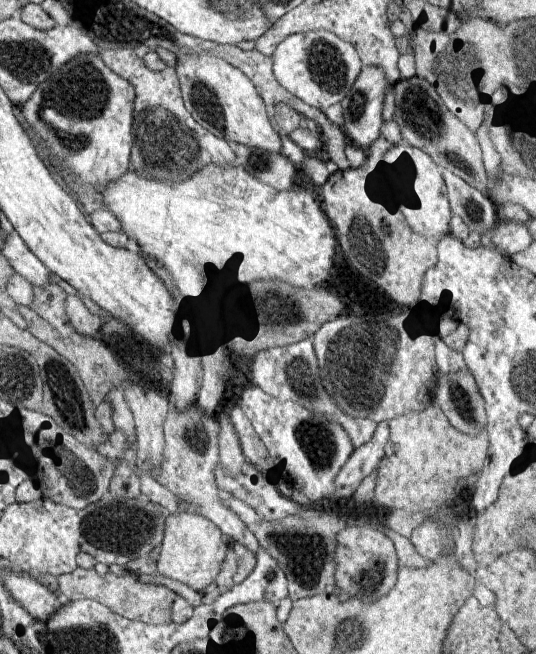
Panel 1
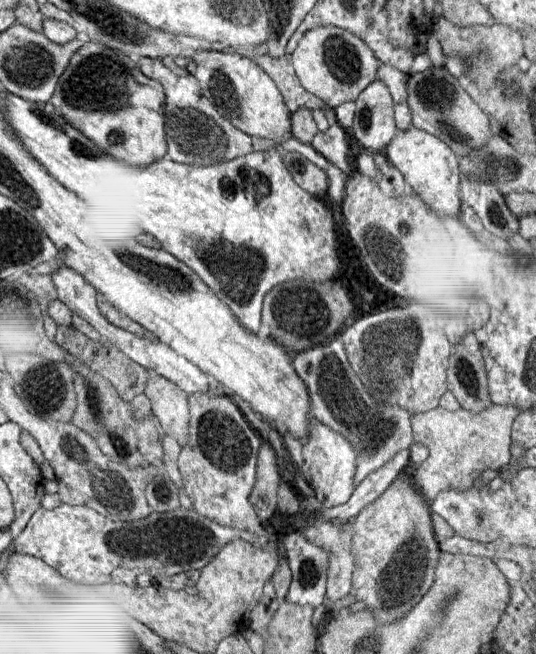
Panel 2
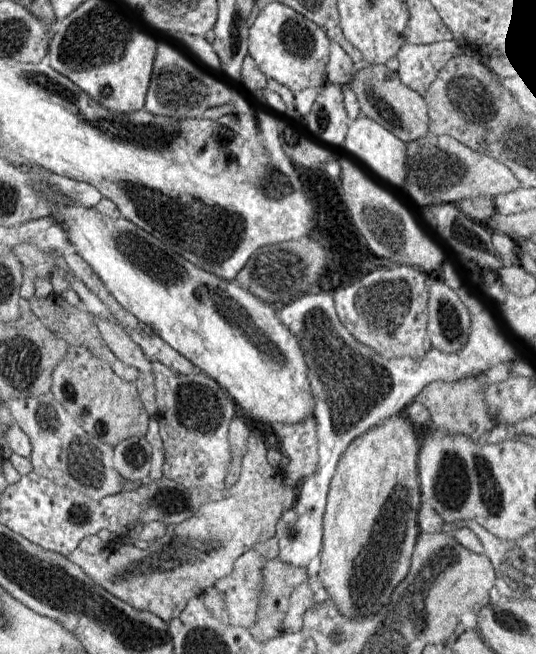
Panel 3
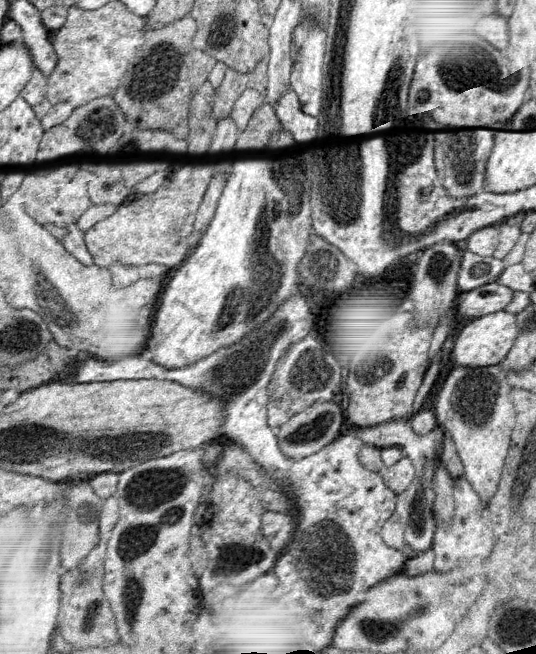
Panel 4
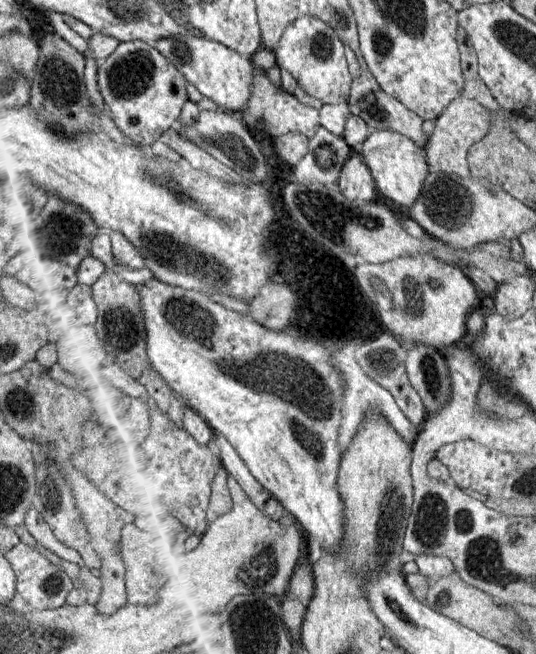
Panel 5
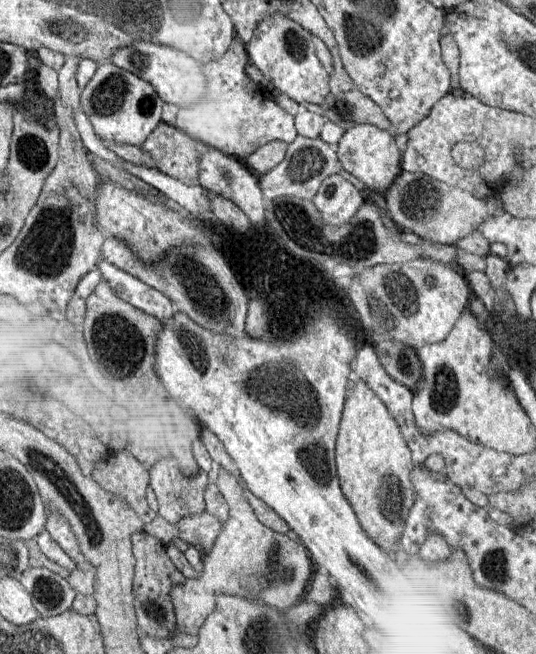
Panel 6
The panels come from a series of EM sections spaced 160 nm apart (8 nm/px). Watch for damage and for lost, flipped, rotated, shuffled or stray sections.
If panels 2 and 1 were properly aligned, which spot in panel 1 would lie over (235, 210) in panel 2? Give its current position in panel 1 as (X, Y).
(198, 204)

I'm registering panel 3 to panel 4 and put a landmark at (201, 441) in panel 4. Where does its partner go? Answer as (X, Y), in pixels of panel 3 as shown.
(410, 414)

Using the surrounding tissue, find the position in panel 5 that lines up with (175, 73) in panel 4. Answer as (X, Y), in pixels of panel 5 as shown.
(31, 396)

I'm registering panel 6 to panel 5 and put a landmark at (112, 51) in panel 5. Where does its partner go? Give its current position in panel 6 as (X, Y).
(88, 79)

